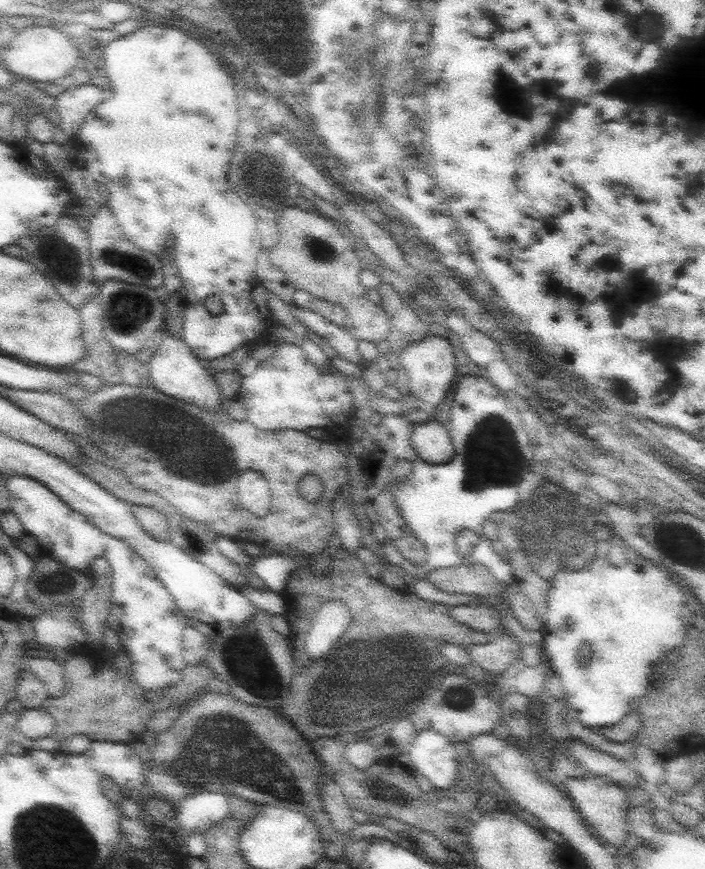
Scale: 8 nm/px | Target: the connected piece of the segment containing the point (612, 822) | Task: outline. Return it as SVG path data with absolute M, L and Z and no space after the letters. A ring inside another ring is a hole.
M587 774L585 778L571 778L563 786L565 786L565 792L569 794L569 798L575 802L579 814L585 818L587 826L595 832L595 836L601 836L603 840L607 840L607 846L611 844L611 846L619 848L625 842L625 838L633 838L629 834L629 826L627 826L629 798L627 798L625 786L617 786L607 776L597 778L593 774Z

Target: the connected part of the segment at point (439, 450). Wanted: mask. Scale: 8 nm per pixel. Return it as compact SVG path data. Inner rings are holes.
M429 420L417 424L409 436L411 448L417 458L425 460L427 464L443 464L453 460L453 442L449 436L449 428L445 428L437 420Z

